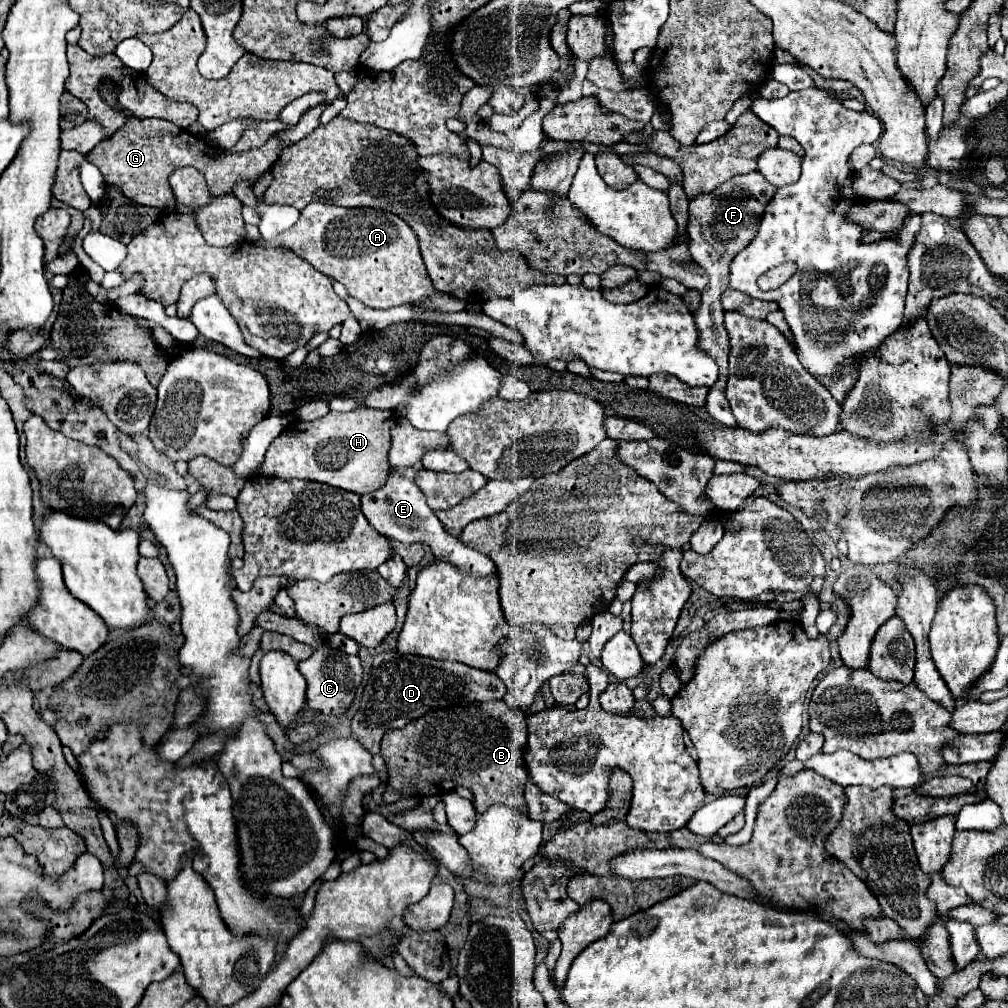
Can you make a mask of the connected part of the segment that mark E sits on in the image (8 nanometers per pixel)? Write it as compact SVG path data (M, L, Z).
M392 474L380 490L372 492L372 498L370 498L370 524L382 536L386 536L390 540L398 540L398 542L404 542L404 544L414 544L414 542L428 544L432 548L436 560L442 560L442 562L448 562L448 564L456 566L466 576L484 578L484 576L490 576L490 574L496 572L496 566L494 566L492 560L488 560L488 556L468 548L464 542L460 542L458 538L448 534L444 524L440 524L440 520L436 518L434 510L426 504L424 492L420 492L420 488L414 484L414 480L402 478L400 474Z

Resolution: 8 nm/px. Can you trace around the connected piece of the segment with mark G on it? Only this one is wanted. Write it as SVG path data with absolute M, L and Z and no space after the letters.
M130 116L128 122L114 136L98 144L86 158L88 162L100 168L106 184L120 186L124 196L128 196L130 200L160 210L166 208L172 210L176 208L176 198L168 184L168 178L174 170L192 166L204 174L212 196L226 196L232 194L234 186L242 180L256 184L258 178L266 170L270 170L272 164L280 158L282 150L284 146L278 134L270 136L264 146L250 148L248 152L224 152L222 148L212 148L210 144L206 144L204 138L194 136L184 128L178 128L168 120L160 118L138 120Z

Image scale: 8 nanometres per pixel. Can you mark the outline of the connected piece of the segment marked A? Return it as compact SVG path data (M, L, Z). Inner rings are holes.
M312 202L276 244L286 244L296 256L302 256L326 276L342 282L348 294L368 308L388 310L402 304L420 304L440 294L426 272L416 234L390 212Z

